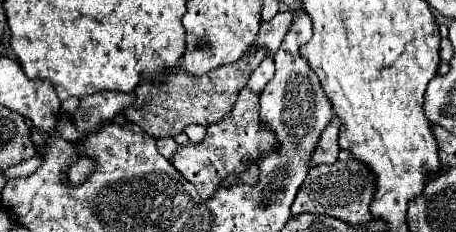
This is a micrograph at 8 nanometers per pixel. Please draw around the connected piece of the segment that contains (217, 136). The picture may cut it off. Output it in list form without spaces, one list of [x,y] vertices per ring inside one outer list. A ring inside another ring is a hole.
[[[244,87],[232,111],[222,121],[208,127],[208,133],[202,143],[190,143],[174,153],[172,165],[196,187],[196,191],[204,199],[214,193],[214,189],[226,175],[242,173],[252,161],[258,159],[258,155],[274,149],[276,139],[270,131],[262,129],[258,107],[260,107],[258,95],[254,95],[248,87]]]

